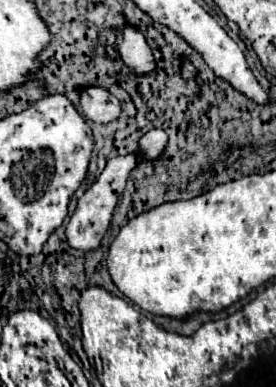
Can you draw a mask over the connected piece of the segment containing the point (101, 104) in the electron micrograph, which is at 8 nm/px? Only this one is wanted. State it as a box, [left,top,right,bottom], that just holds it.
[80,88,120,122]

